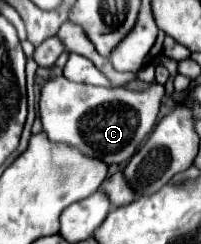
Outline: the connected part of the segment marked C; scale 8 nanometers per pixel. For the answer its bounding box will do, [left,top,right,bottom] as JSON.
[39,77,164,165]

